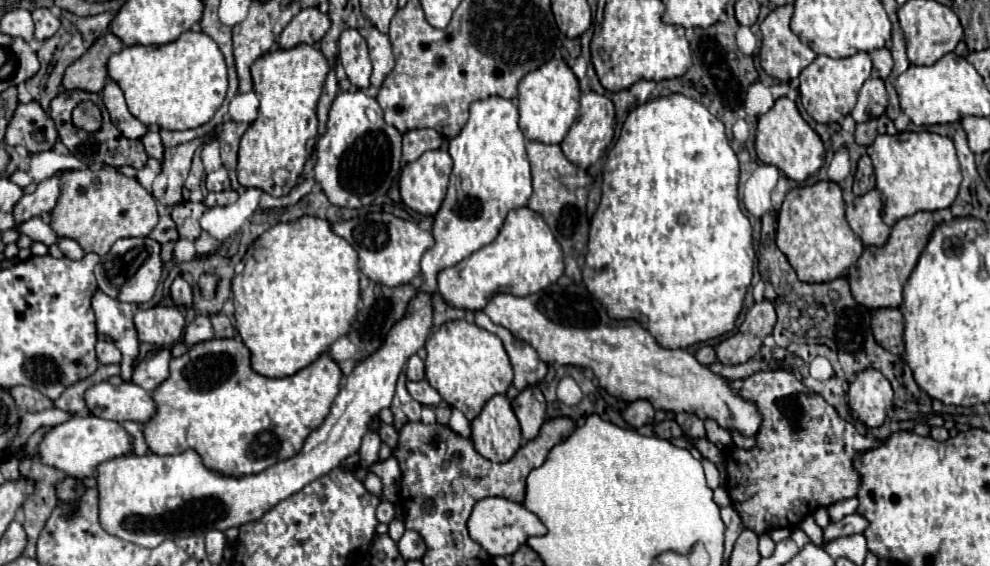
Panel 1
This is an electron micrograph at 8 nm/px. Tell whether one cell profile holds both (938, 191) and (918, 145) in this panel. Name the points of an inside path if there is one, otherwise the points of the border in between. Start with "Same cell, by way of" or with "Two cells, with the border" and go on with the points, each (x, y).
Same cell, by way of (939, 171)

